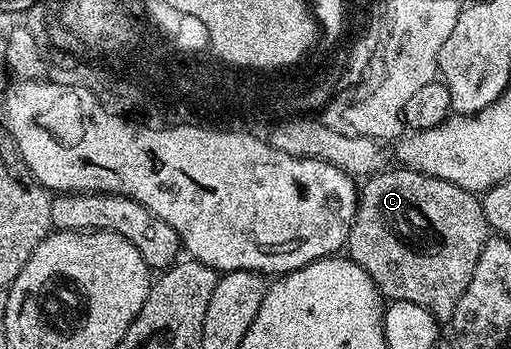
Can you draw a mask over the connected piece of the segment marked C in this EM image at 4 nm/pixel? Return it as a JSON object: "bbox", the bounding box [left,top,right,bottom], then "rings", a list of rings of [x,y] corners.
{"bbox":[344,169,488,324],"rings":[[[383,169],[381,172],[367,177],[361,183],[356,216],[352,220],[352,228],[348,232],[348,240],[344,250],[353,262],[360,264],[360,268],[364,268],[364,272],[368,272],[368,276],[376,284],[378,293],[382,295],[383,299],[390,302],[420,304],[420,308],[428,308],[428,312],[432,312],[432,316],[439,324],[446,324],[449,323],[452,312],[456,312],[456,300],[460,300],[460,296],[464,296],[464,288],[468,288],[468,280],[472,280],[472,268],[476,268],[476,260],[480,260],[480,252],[484,249],[484,244],[488,237],[488,227],[486,217],[484,216],[484,208],[482,207],[482,199],[475,191],[460,188],[448,180],[440,180],[436,176],[421,174],[418,170],[397,169]]]}

